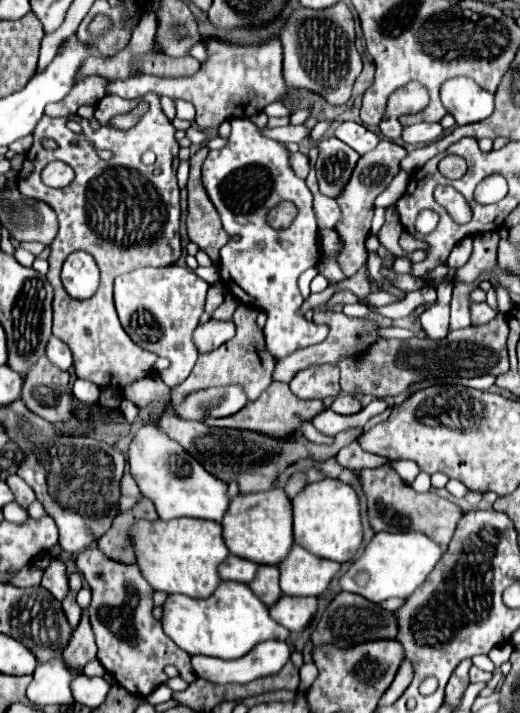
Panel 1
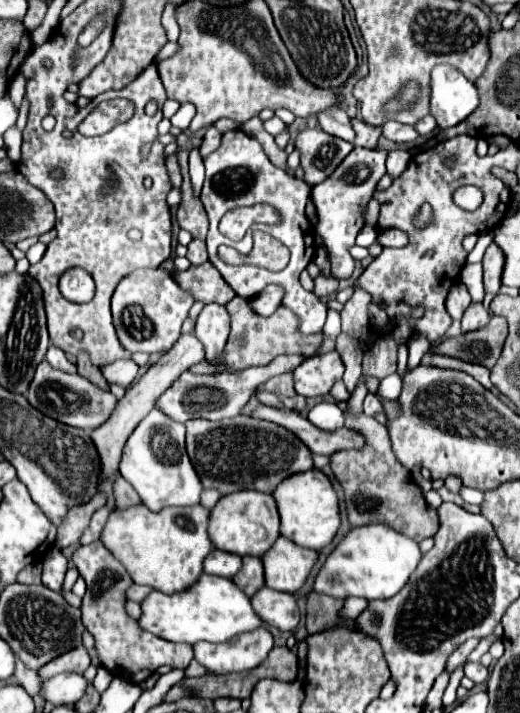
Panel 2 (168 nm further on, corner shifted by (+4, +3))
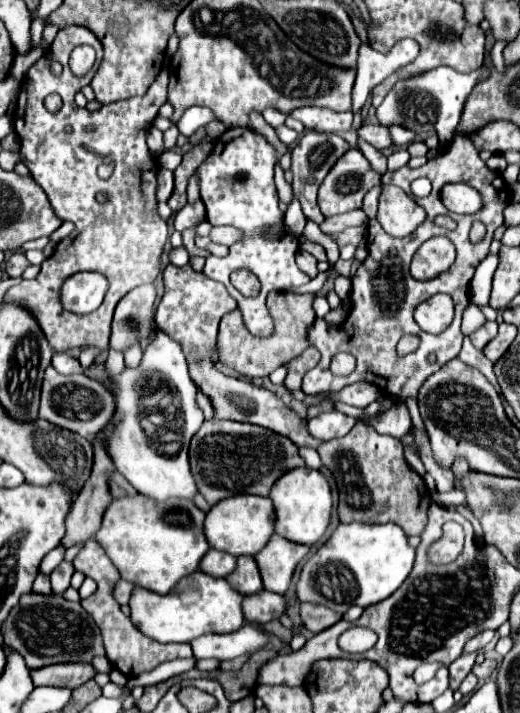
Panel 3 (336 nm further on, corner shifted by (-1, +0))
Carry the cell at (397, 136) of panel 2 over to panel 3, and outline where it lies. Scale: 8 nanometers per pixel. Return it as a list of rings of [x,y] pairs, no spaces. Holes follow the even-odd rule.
[[[365,124],[357,130],[357,134],[361,138],[365,138],[369,144],[373,144],[377,150],[385,150],[389,146],[393,146],[393,140],[391,140],[391,134],[389,134],[389,128],[387,126],[381,126],[381,124]]]

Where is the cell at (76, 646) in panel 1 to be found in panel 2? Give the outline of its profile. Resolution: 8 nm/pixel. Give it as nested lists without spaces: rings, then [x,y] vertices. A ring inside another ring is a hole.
[[[80,645],[78,649],[72,649],[70,653],[64,653],[62,657],[52,659],[52,661],[46,663],[44,667],[40,667],[38,673],[40,673],[42,677],[54,677],[54,675],[64,673],[64,671],[82,675],[82,673],[88,669],[88,665],[90,665],[90,655],[88,655],[86,647]]]

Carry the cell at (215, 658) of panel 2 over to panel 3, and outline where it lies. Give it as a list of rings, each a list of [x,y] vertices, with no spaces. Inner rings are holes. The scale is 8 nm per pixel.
[[[253,624],[231,634],[205,634],[191,642],[195,658],[233,660],[243,654],[255,654],[269,644],[269,636]]]

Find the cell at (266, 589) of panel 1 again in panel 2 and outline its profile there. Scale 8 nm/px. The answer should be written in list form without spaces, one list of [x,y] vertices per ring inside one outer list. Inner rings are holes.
[[[242,557],[242,569],[232,577],[232,581],[248,595],[252,597],[260,587],[264,587],[264,569],[262,561],[258,557]]]

